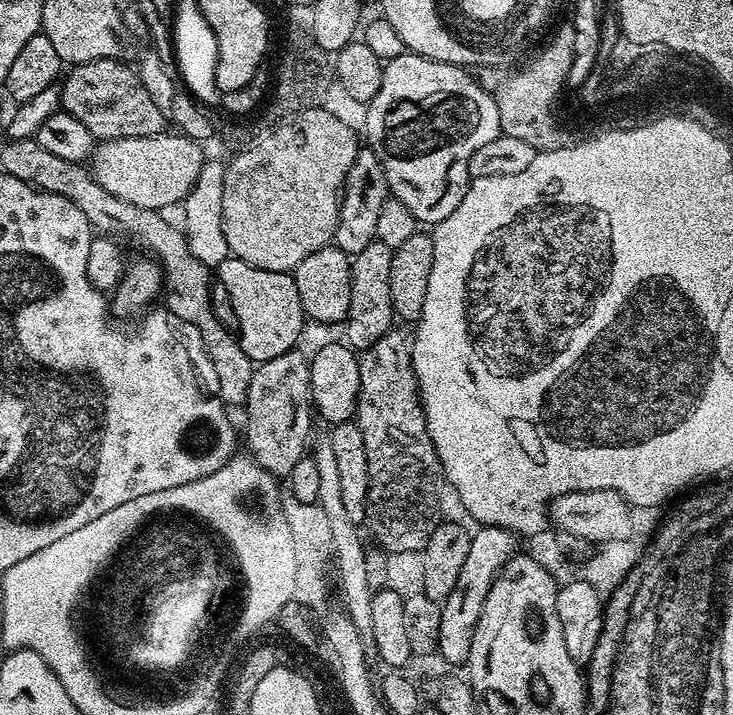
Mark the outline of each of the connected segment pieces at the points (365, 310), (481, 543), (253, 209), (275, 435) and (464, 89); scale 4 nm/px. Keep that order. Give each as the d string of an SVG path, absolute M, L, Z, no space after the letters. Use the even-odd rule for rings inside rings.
M374 239L366 250L351 257L352 281L350 282L350 310L343 325L344 336L349 348L363 350L374 346L382 334L393 331L394 313L390 302L390 262L394 249L381 240Z
M480 526L477 529L472 532L470 550L466 554L462 574L458 574L454 590L450 590L448 597L440 604L442 623L438 625L436 652L448 664L467 665L470 658L470 642L474 642L474 626L478 626L486 594L490 594L492 583L507 569L509 560L518 552L517 533L509 532L507 528L491 526Z
M311 108L297 112L288 121L281 122L267 129L269 132L265 136L260 136L249 148L244 148L231 161L226 164L224 174L224 185L222 186L222 234L226 238L226 246L229 253L235 259L246 262L250 266L258 266L258 270L274 270L275 272L292 272L300 265L302 258L310 258L314 250L322 250L333 243L336 227L338 226L338 214L340 213L340 198L344 191L344 180L348 177L350 166L354 166L354 158L362 150L362 144L358 139L358 133L346 126L339 118L327 113L324 109Z
M293 350L257 364L252 370L246 401L249 448L247 451L252 459L277 478L287 478L297 471L299 464L296 463L303 456L305 458L310 437L314 432L309 363L307 355L303 356L300 350Z
M407 50L398 58L387 61L383 65L384 73L382 74L382 84L378 89L372 101L367 103L366 122L363 135L368 136L367 147L378 158L378 162L382 166L382 170L386 174L386 182L388 183L389 193L398 201L402 202L402 206L406 206L406 210L410 210L410 214L414 214L414 218L424 226L435 226L444 221L450 214L454 214L454 210L462 202L462 198L466 194L470 183L467 166L470 163L470 156L476 150L481 149L486 142L492 142L500 135L500 115L498 114L498 106L496 105L495 95L487 92L478 84L475 75L471 71L465 70L463 67L447 64L446 62L434 62L425 56L419 56L416 52Z

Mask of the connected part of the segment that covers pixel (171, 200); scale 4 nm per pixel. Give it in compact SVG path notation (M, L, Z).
M168 135L118 138L97 143L90 157L90 175L102 190L110 190L110 194L122 198L122 202L134 202L134 206L157 210L168 210L164 208L171 204L179 205L199 178L206 153L189 136Z

